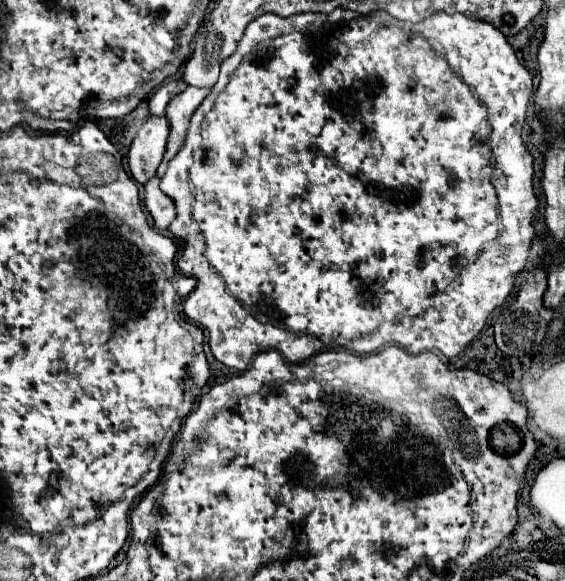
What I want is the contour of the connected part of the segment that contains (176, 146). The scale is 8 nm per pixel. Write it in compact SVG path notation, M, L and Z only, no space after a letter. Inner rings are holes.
M186 87L184 93L176 95L168 107L166 107L166 119L168 119L168 127L170 127L170 135L166 141L166 153L162 159L162 165L158 167L158 177L164 177L166 173L166 165L168 161L182 149L186 133L188 133L188 125L190 125L190 117L196 111L196 107L204 101L204 97L208 95L210 89L200 89L200 87Z

